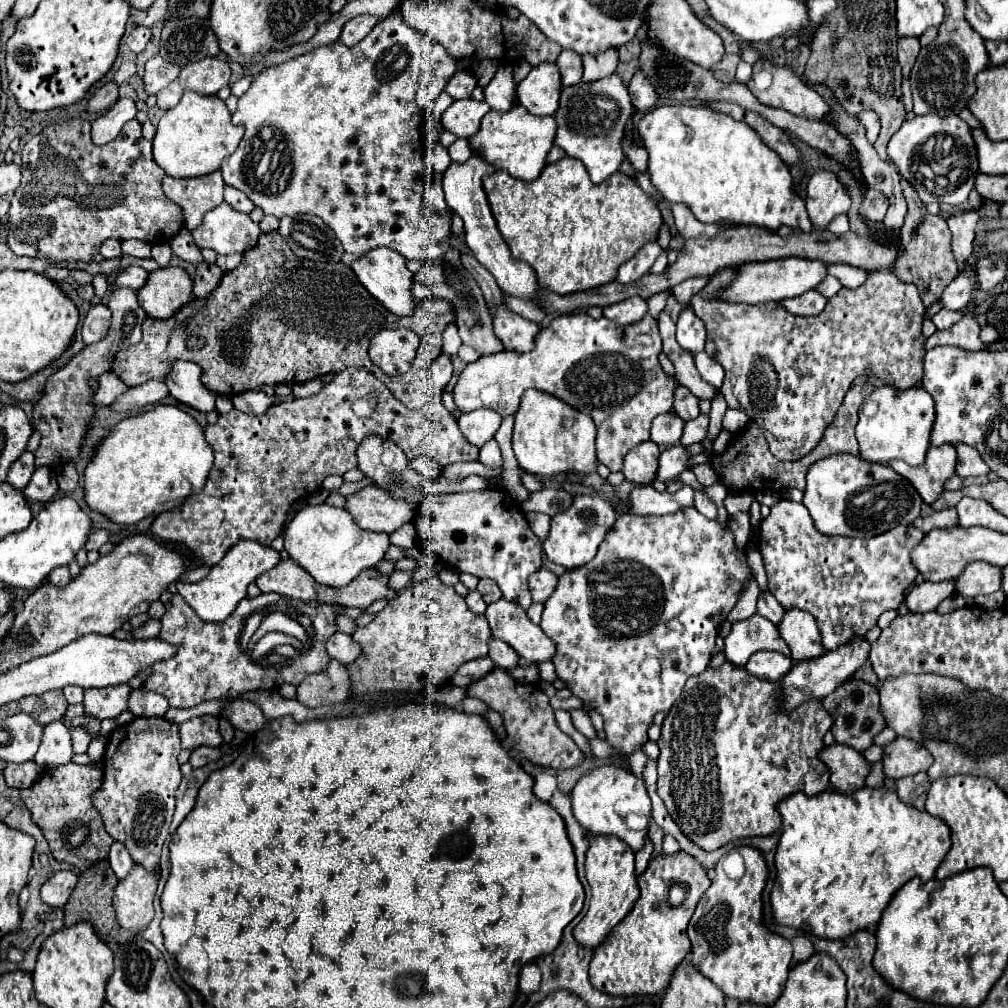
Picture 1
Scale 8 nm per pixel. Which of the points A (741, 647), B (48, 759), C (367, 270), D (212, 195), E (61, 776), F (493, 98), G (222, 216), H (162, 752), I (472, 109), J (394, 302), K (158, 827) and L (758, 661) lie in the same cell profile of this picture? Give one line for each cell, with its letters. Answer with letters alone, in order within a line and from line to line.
A
B
C J
D
E
F
G
H K
I
L

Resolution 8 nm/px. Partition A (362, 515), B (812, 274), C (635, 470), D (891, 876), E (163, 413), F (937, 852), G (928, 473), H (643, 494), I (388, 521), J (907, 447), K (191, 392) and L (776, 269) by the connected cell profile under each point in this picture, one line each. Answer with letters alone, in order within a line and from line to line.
A I
B L
C
D F
E
G
H
J
K

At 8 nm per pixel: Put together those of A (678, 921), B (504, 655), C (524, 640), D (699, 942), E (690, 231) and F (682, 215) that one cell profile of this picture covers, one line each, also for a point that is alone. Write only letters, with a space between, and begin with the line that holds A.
A
B
C
D
E F

